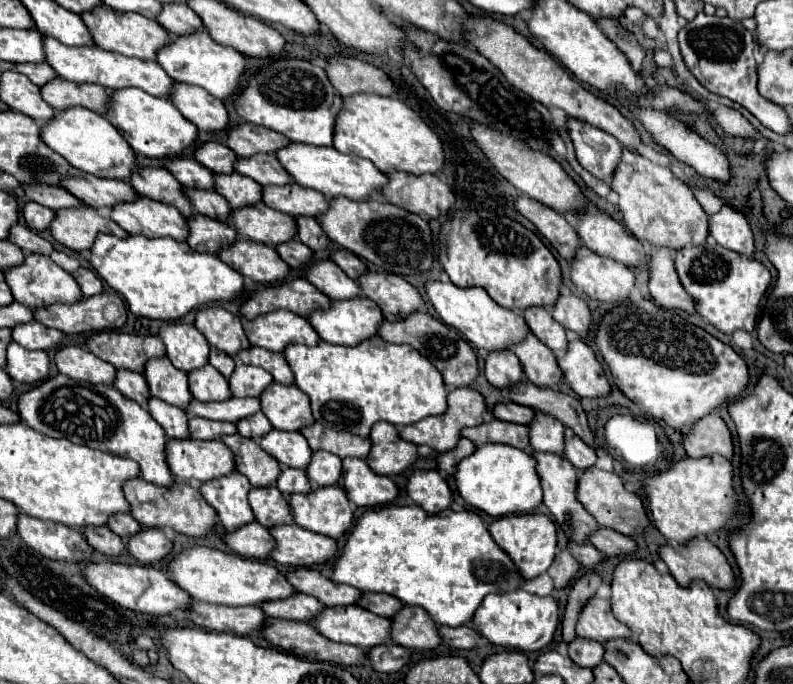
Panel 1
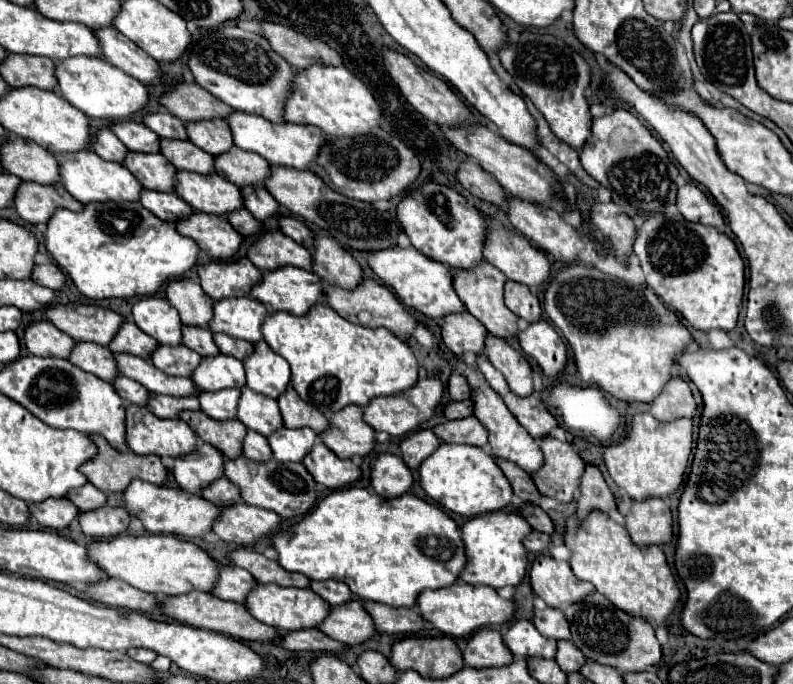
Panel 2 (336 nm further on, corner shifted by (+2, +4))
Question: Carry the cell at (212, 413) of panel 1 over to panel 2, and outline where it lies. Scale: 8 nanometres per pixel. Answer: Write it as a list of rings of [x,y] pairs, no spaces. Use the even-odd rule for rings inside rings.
[[[114,352],[116,364],[122,376],[140,382],[148,392],[170,394],[170,396],[192,396],[200,394],[190,378],[176,378],[160,372],[152,362],[126,352]]]

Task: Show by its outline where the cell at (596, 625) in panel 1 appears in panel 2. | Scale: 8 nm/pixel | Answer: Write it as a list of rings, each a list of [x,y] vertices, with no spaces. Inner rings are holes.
[[[540,554],[536,556],[536,560],[532,562],[530,568],[530,586],[534,590],[536,596],[540,596],[548,606],[552,608],[564,608],[564,604],[572,604],[576,600],[582,600],[588,592],[594,590],[594,586],[590,582],[578,580],[572,572],[572,568],[568,566],[568,562],[564,560],[556,560],[550,554]]]

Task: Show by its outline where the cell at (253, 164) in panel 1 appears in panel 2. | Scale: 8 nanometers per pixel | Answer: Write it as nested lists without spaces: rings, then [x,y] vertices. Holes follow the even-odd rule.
[[[222,118],[188,122],[186,124],[186,132],[188,132],[188,140],[192,144],[196,144],[198,148],[206,150],[212,156],[218,156],[224,150],[228,150],[228,148],[234,146],[228,122],[222,120]]]

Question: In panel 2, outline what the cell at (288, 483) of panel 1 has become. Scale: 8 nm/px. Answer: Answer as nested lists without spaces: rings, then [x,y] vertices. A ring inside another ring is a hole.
[[[246,430],[242,448],[244,448],[244,456],[250,460],[270,460],[272,458],[272,450],[268,448],[268,440],[254,430]]]

